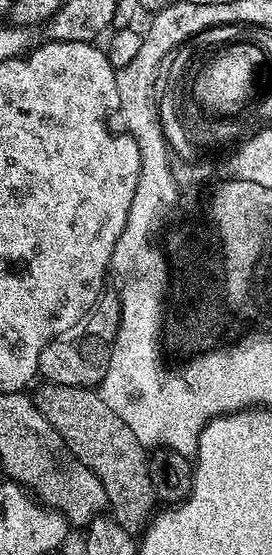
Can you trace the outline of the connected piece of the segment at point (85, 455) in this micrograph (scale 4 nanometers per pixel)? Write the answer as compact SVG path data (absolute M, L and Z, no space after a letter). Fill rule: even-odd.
M45 382L32 399L61 437L64 449L69 449L76 461L99 478L107 492L107 510L111 517L131 535L144 531L159 502L148 475L150 455L130 426L123 424L123 419L111 409L108 397L88 386Z

